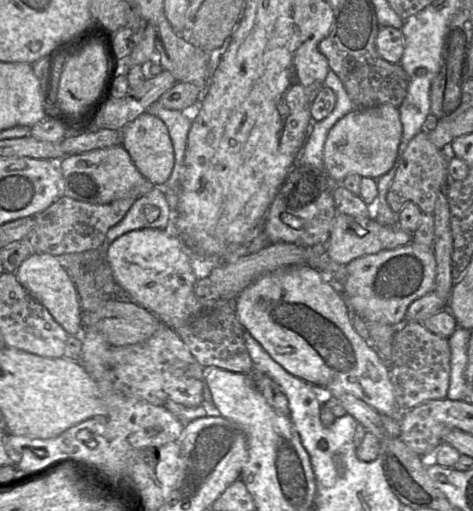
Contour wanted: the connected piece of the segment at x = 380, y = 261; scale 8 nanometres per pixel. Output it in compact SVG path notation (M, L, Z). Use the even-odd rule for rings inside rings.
M414 242L365 255L345 266L347 278L340 292L349 310L365 322L373 321L399 327L404 323L408 306L434 290L436 261L432 247Z

